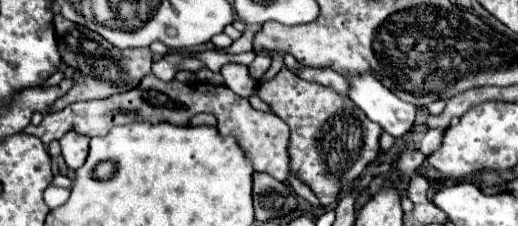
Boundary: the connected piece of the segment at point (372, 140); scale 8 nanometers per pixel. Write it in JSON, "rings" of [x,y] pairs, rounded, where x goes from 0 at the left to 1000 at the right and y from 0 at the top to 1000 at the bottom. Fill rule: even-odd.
{"rings":[[[550,292],[527,354],[500,372],[496,425],[558,549],[562,761],[604,832],[624,912],[643,903],[654,876],[654,814],[689,796],[708,726],[724,708],[736,575],[724,540],[705,522],[674,434],[662,434],[627,381],[589,363]]]}

